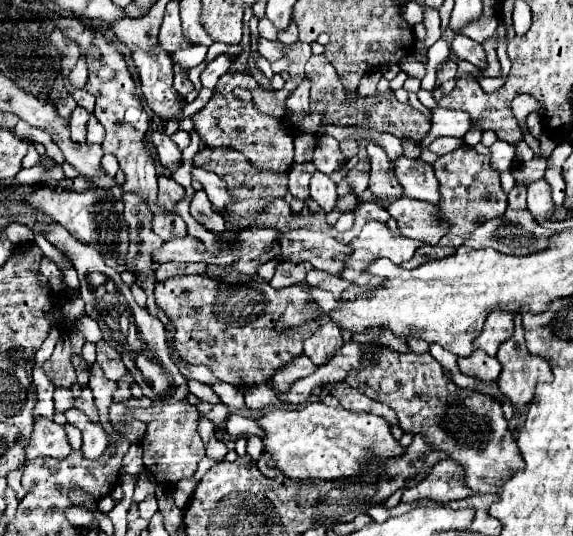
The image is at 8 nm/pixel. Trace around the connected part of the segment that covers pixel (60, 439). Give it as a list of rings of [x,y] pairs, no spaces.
[[[41,416],[41,420],[35,420],[31,442],[25,448],[27,462],[39,456],[55,456],[55,448],[67,448],[67,434],[63,426]]]

